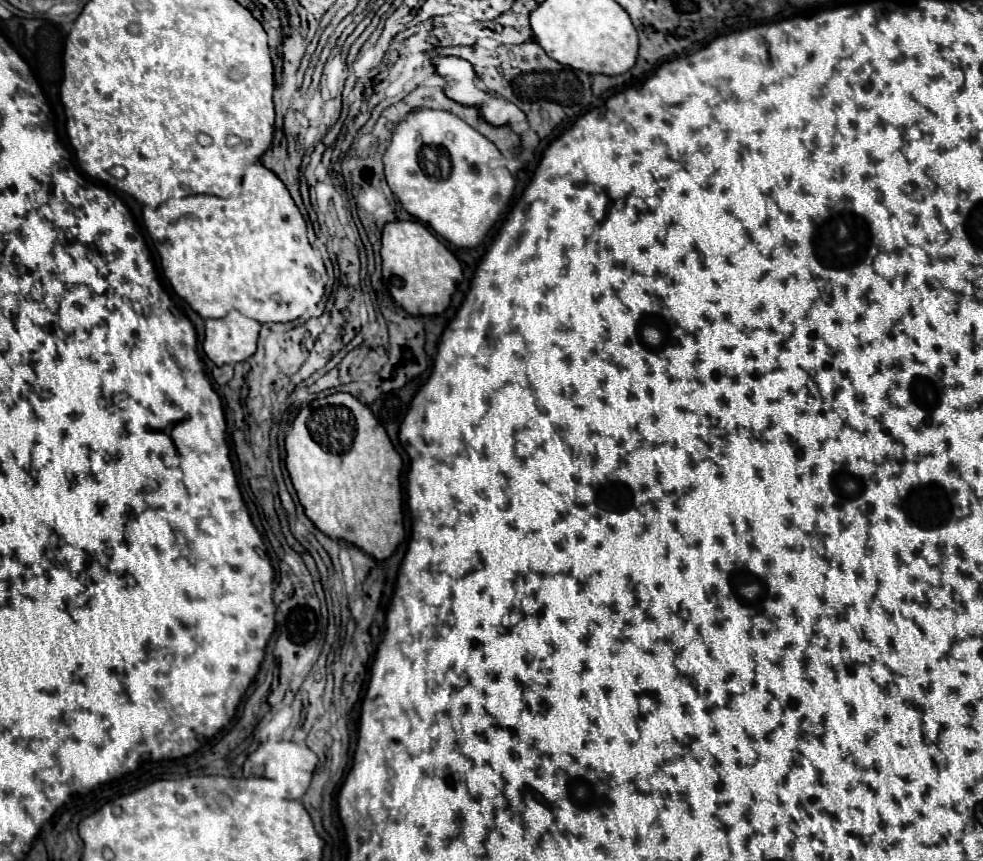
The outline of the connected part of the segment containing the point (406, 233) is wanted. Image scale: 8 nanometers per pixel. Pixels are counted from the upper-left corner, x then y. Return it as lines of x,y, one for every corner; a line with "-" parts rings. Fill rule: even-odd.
393,221
387,223
383,229
383,247
381,247
381,259
383,259
383,281
393,295
393,299
411,315
441,315
449,303
451,295
457,289
457,281
463,279
463,271
455,255
419,221

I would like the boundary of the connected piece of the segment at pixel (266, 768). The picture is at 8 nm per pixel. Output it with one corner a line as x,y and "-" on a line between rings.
267,741
261,743
255,753
251,753
243,765
243,775
245,777
265,777
265,779
275,779
291,789
291,799
301,799
305,789
311,783
313,771
317,767
317,755
303,743
291,743
291,741

